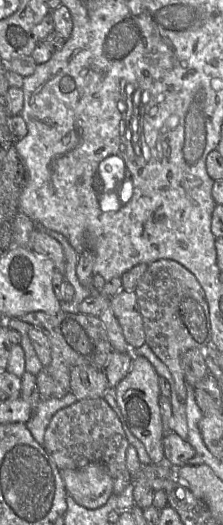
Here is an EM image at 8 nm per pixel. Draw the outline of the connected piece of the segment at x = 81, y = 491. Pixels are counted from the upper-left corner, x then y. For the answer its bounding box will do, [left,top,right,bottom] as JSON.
[60,462,113,509]

